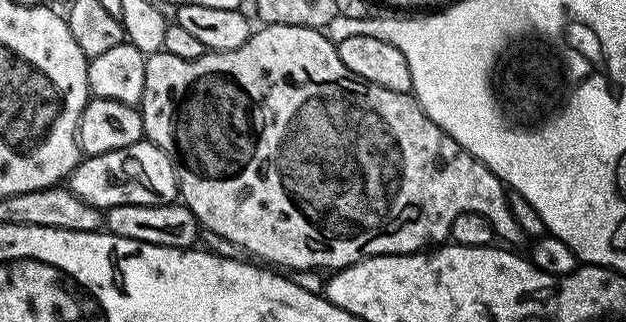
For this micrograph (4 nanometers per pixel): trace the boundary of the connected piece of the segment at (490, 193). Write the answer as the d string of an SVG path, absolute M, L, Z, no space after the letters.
M261 25L258 30L258 33L257 30L250 32L243 47L222 53L206 51L199 59L179 59L179 55L164 51L150 53L145 58L145 86L139 106L145 137L158 145L171 159L177 172L180 200L197 217L198 226L202 230L235 243L238 250L245 252L246 249L250 258L262 257L265 260L262 262L273 267L286 265L289 271L336 271L368 257L385 257L389 253L420 253L448 242L455 215L464 213L483 214L493 224L494 234L506 241L502 241L506 246L517 247L521 240L526 240L527 234L519 227L519 223L515 223L515 215L511 215L509 210L505 198L506 186L483 162L471 156L450 133L443 133L427 116L416 97L399 91L387 91L387 87L379 87L362 77L355 77L343 59L339 59L336 44L320 29Z

